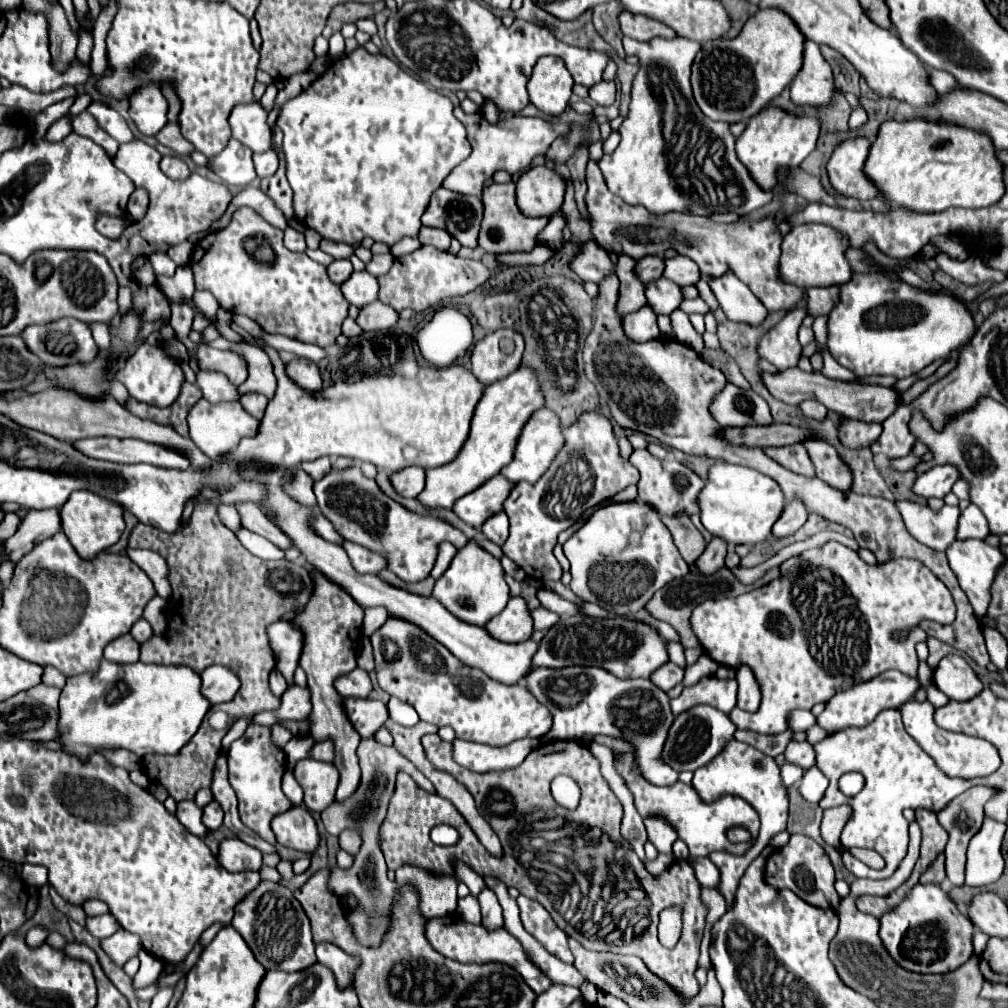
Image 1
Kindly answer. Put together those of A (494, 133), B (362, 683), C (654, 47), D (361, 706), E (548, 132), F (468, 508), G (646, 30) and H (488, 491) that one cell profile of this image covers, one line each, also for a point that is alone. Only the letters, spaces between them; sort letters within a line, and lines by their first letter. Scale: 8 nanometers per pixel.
A E
B
C
D
F H
G

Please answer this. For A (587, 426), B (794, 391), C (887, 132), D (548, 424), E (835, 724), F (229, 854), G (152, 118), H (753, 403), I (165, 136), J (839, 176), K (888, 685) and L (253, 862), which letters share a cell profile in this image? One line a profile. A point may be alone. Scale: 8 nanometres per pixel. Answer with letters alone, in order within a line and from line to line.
A
B
C
D
E K
F L
G
H
I
J

